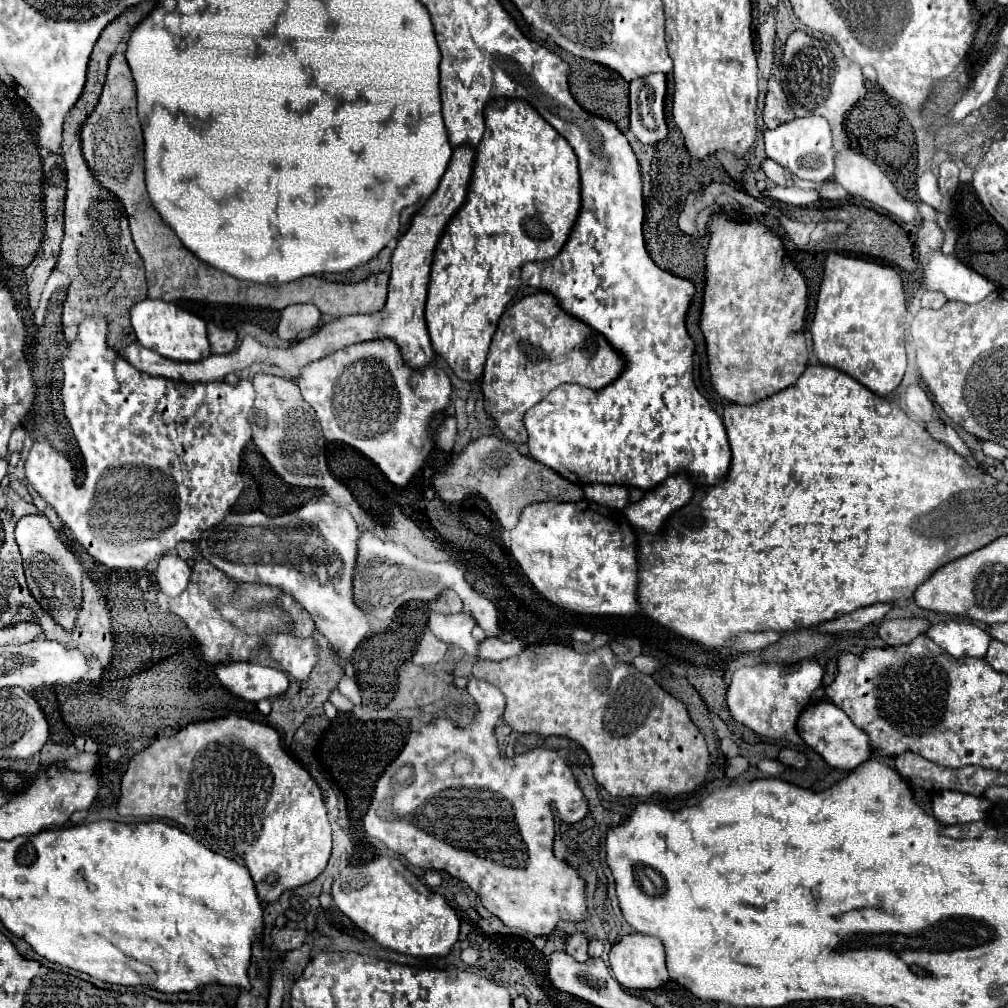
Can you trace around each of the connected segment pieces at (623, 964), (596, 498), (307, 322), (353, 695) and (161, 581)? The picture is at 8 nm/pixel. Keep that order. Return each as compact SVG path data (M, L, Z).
M646 934L624 936L610 950L610 966L615 979L626 990L656 990L656 988L660 988L668 982L668 970L666 970L666 960L664 960L664 944L654 936L646 936Z
M588 484L582 486L584 496L592 502L598 502L602 506L608 508L616 508L616 510L624 510L630 504L630 494L628 488L624 486L602 486L602 484Z
M292 304L280 312L276 334L280 340L292 340L304 330L314 330L320 322L320 310L312 304Z
M344 675L338 684L338 689L340 693L349 698L354 705L360 706L362 704L360 687L354 679Z
M164 554L154 572L160 592L164 592L168 598L176 598L188 588L190 574L192 568L186 564L186 560L174 554Z

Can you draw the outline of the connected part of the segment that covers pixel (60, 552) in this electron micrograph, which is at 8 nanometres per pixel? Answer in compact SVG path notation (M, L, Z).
M44 514L22 516L16 524L16 544L24 558L24 572L30 592L36 600L54 614L54 618L64 626L70 628L74 622L74 610L80 606L80 588L84 568L74 558L74 554L62 544L58 532L52 528L50 520Z

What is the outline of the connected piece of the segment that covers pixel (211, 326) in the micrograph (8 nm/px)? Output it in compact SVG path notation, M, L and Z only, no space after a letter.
M213 322L207 323L207 335L212 346L212 354L228 354L234 350L238 334L236 330L226 330Z

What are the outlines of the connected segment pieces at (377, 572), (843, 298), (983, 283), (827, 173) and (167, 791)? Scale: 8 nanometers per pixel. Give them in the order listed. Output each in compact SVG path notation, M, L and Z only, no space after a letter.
M360 528L360 536L356 544L358 544L358 556L354 566L352 592L354 592L356 606L360 606L366 616L380 618L380 620L390 618L400 604L408 600L430 602L438 596L438 592L442 592L442 588L452 588L464 600L466 612L472 612L474 616L476 616L476 606L478 608L484 606L484 604L478 604L478 600L484 600L484 598L472 592L472 588L464 580L464 572L454 564L420 560L414 554L410 554L406 546L398 542L382 540L380 536L374 534L372 528Z
M828 252L824 260L824 276L818 292L816 314L810 326L812 344L816 344L816 356L822 364L846 372L856 378L868 390L878 396L888 396L902 380L906 372L904 354L904 316L906 316L906 294L902 276L896 268L870 262L864 258L854 258L838 252Z
M940 252L930 256L924 280L928 290L940 290L948 300L960 300L968 304L982 302L990 292L996 290L992 280L970 270L954 256L942 256Z
M806 116L806 118L794 118L788 124L782 124L780 128L766 130L764 132L764 144L766 144L766 156L780 166L788 168L794 176L802 180L828 180L834 174L834 156L836 150L832 146L832 132L828 120L822 116Z
M240 716L188 724L178 734L158 738L144 752L134 756L122 778L118 814L170 818L182 824L206 848L214 852L230 848L232 854L240 854L264 902L276 902L284 890L304 886L318 878L332 850L332 830L322 792L312 776L284 752L280 734L272 726Z

